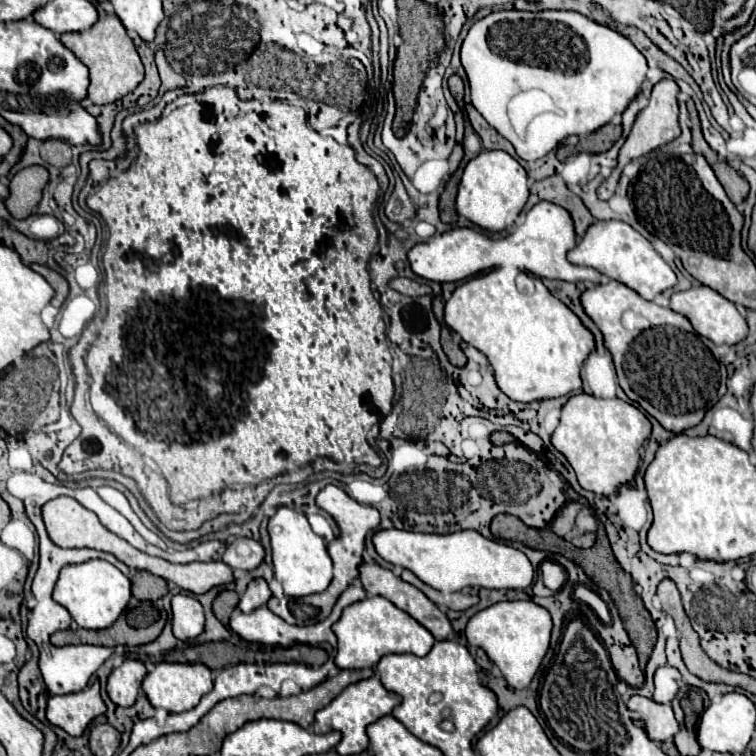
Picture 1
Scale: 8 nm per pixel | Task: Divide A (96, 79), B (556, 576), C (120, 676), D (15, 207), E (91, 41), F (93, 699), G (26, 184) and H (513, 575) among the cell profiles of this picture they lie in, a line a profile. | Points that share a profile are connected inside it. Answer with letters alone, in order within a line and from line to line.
A E
B
C
D G
F
H

